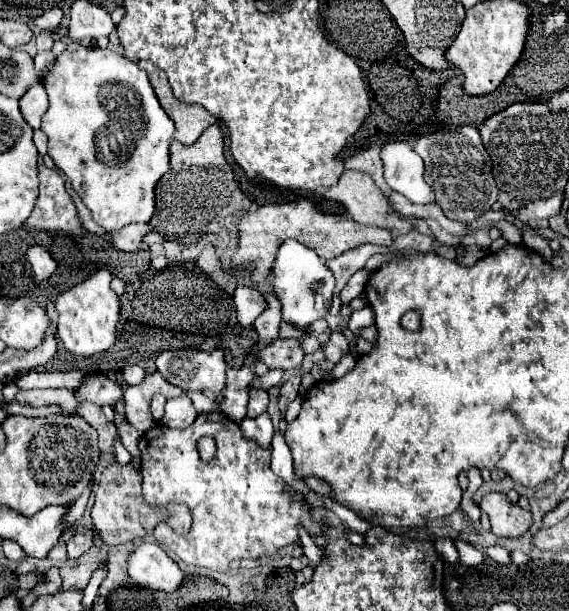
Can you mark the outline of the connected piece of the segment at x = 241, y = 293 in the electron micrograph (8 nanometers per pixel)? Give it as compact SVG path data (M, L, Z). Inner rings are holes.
M237 285L235 289L235 307L237 307L237 321L243 327L253 325L253 321L265 311L267 301L261 299L261 293L257 289L251 289L247 285Z

